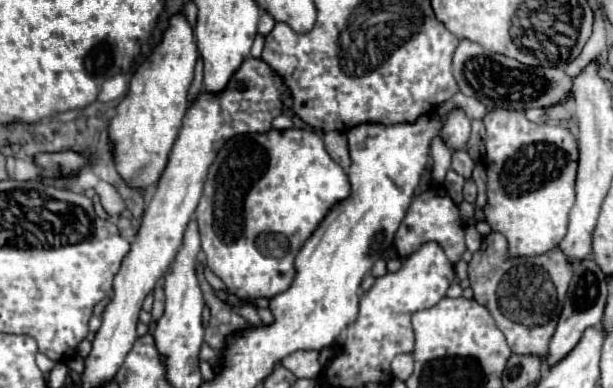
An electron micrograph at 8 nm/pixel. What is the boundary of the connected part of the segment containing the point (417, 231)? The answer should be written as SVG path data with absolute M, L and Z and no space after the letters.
M426 190L420 196L414 198L406 218L402 220L396 238L394 238L394 246L400 254L400 258L404 260L406 256L414 254L422 244L426 242L436 242L438 246L444 248L444 254L448 256L448 260L452 264L460 262L462 254L466 252L466 244L464 244L464 230L466 224L462 222L460 214L458 214L458 206L452 202L452 198L448 194L440 196L436 190Z

